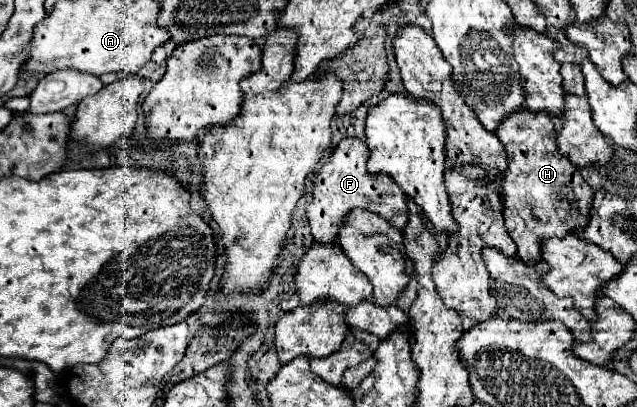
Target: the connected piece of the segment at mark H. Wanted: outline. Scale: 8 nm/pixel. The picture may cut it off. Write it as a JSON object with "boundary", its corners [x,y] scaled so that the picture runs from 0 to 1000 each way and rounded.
{"boundary":[[[826,265],[810,270],[788,290],[779,334],[797,378],[797,413],[782,428],[794,560],[813,604],[816,634],[823,634],[823,644],[838,644],[848,634],[851,585],[889,580],[889,570],[901,570],[920,550],[932,472],[892,383],[876,373],[873,319],[857,275],[832,275]]]}

